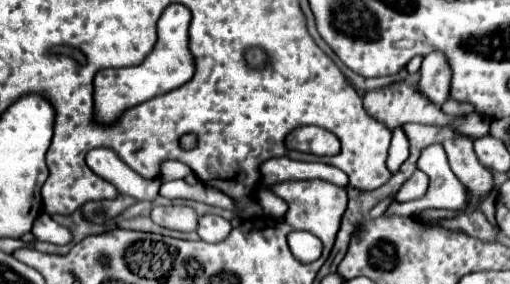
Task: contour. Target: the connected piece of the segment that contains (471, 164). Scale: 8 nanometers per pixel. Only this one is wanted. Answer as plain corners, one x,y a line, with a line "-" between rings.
459,137
459,139
447,139
443,143
443,149
447,153
451,171
457,175
457,179
467,187
467,191
481,199
487,191
493,189
493,177
491,173
477,161
473,151
473,139

